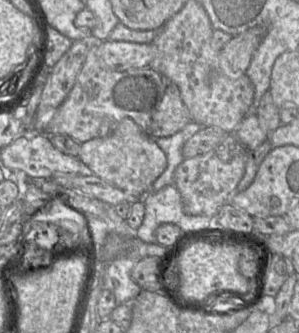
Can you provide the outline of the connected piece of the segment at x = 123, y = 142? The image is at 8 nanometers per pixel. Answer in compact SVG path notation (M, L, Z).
M130 118L122 119L109 135L81 143L79 159L93 174L114 187L143 198L167 168L163 150Z

